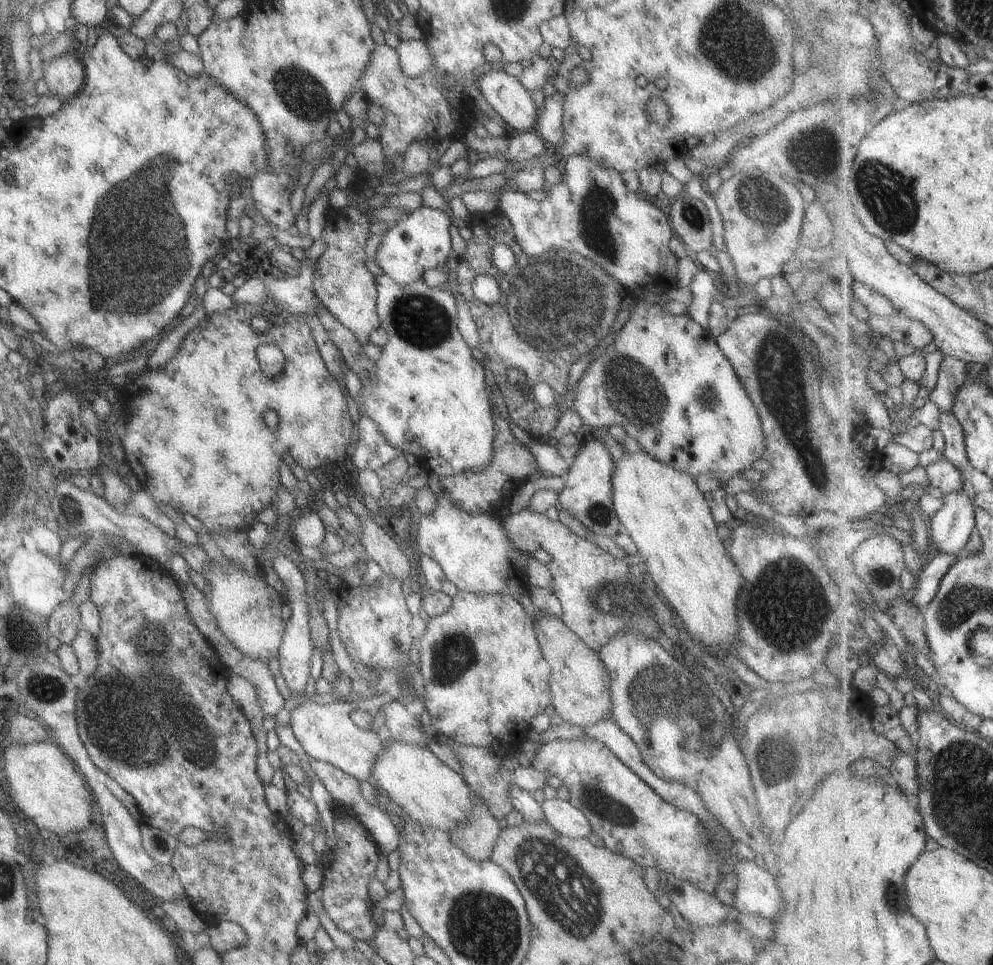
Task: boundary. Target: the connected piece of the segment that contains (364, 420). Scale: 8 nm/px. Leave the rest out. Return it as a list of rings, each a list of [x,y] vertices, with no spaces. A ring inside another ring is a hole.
[[[363,413],[355,425],[355,437],[350,444],[348,456],[358,470],[379,470],[391,459],[405,454],[400,448],[391,446],[379,432],[375,423]]]

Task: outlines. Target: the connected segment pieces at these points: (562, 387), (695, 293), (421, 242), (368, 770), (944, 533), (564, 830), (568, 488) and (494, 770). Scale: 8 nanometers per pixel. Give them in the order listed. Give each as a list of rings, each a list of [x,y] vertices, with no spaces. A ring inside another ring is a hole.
[[[495,206],[493,211],[470,213],[466,226],[471,229],[472,237],[466,240],[465,252],[457,257],[457,271],[455,272],[458,292],[469,309],[478,336],[477,350],[482,354],[483,368],[493,374],[493,380],[505,402],[505,408],[511,422],[515,423],[532,439],[539,440],[553,431],[558,418],[561,416],[560,408],[553,406],[540,407],[531,396],[517,391],[506,379],[505,370],[516,368],[523,374],[524,385],[532,387],[535,383],[545,383],[553,392],[561,395],[566,391],[567,370],[580,356],[588,354],[609,332],[609,324],[617,320],[617,312],[626,308],[625,297],[628,296],[626,288],[621,286],[611,275],[606,275],[601,268],[593,264],[588,258],[577,253],[570,253],[563,249],[549,249],[542,255],[530,257],[524,255],[516,243],[512,224],[502,211]],[[494,244],[505,244],[515,255],[514,263],[509,270],[498,273],[492,265],[491,249]],[[477,275],[489,275],[495,279],[499,289],[499,298],[491,304],[479,302],[472,293],[471,283]]]
[[[699,267],[688,286],[691,302],[686,305],[687,315],[702,327],[706,326],[710,304],[719,297],[711,277]]]
[[[420,205],[398,222],[389,224],[388,230],[379,236],[381,242],[375,252],[374,262],[398,285],[419,281],[426,270],[444,266],[451,256],[447,232],[449,215],[449,212]]]
[[[314,699],[303,701],[289,711],[289,728],[309,759],[323,761],[335,766],[341,772],[352,776],[357,782],[367,781],[372,774],[376,757],[386,747],[387,736],[379,735],[373,731],[366,731],[359,728],[351,719],[350,712],[357,708],[357,700],[331,701],[320,705]]]
[[[968,485],[963,491],[947,493],[941,508],[928,519],[928,530],[937,552],[966,555],[965,546],[976,527],[974,488]]]
[[[553,797],[540,803],[546,821],[555,832],[572,839],[587,839],[592,830],[583,813],[569,801]]]
[[[584,439],[579,454],[562,476],[563,488],[558,494],[559,506],[574,516],[582,526],[593,533],[610,538],[620,529],[620,522],[612,507],[613,469],[614,459],[609,454],[608,448],[599,440]]]
[[[447,738],[446,741],[458,758],[460,774],[466,785],[483,801],[496,820],[511,812],[509,787],[498,771],[502,760],[489,749],[459,745]]]

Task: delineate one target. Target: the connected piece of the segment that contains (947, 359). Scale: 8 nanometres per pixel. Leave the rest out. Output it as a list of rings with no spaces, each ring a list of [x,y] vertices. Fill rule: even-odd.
[[[944,356],[938,371],[938,379],[930,391],[929,399],[940,411],[951,413],[955,397],[960,393],[962,386],[968,379],[966,370],[969,364],[952,356]]]

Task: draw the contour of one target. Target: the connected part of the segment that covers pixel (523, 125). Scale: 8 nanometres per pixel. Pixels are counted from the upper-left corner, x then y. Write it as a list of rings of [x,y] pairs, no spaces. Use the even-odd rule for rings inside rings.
[[[491,71],[480,75],[475,85],[489,108],[506,122],[506,128],[532,132],[538,110],[531,99],[533,92],[526,91],[517,77]]]

